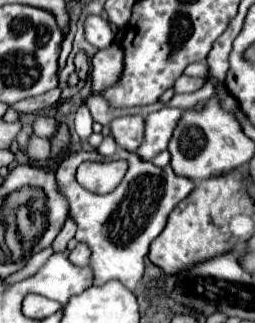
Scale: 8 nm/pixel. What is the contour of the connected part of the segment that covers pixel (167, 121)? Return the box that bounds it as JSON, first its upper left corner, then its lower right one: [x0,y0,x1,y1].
[136,106,184,160]

